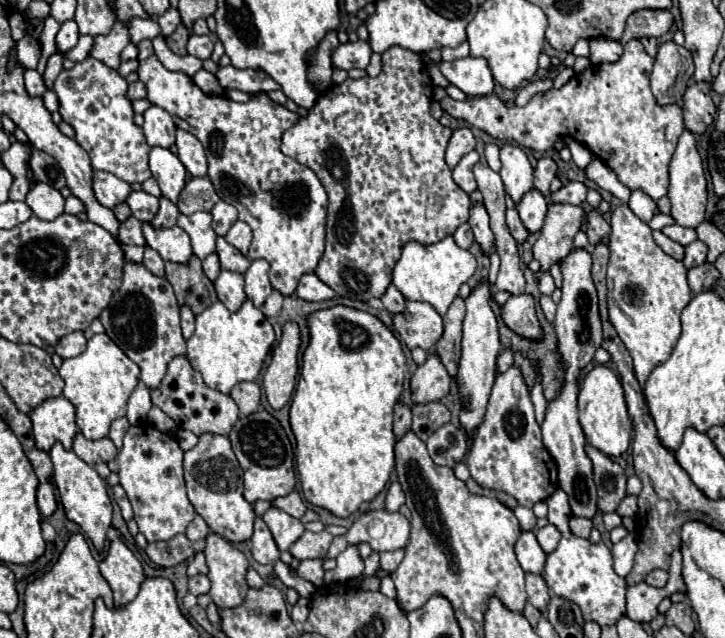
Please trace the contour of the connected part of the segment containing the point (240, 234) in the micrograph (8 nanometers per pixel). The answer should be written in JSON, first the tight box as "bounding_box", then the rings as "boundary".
{"bounding_box":[224,222,252,256],"boundary":[[[236,222],[230,230],[228,230],[228,234],[224,236],[226,238],[226,242],[230,242],[234,248],[238,248],[244,256],[248,254],[248,246],[250,246],[250,242],[252,242],[252,230],[250,230],[250,226],[246,224],[246,222]]]}

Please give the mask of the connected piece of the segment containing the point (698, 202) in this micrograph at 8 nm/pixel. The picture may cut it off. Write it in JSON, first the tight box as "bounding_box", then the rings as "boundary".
{"bounding_box":[668,130,706,228],"boundary":[[[684,130],[676,152],[672,156],[670,162],[670,188],[668,188],[668,198],[672,202],[672,218],[676,220],[676,224],[686,226],[686,228],[696,228],[702,220],[704,220],[704,210],[706,210],[706,178],[704,178],[704,170],[702,170],[702,160],[700,154],[696,150],[696,138],[690,130]]]}

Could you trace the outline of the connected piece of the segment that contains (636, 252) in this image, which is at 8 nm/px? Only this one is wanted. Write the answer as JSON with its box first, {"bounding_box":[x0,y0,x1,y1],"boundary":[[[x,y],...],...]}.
{"bounding_box":[608,204,692,386],"boundary":[[[626,204],[612,212],[612,234],[608,240],[608,310],[610,322],[634,360],[640,386],[650,372],[666,362],[680,338],[680,312],[692,298],[682,262],[664,254],[652,238],[652,230]]]}

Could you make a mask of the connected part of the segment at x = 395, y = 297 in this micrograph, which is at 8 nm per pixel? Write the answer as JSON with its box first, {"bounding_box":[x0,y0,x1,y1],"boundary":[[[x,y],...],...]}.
{"bounding_box":[380,286,406,314],"boundary":[[[388,286],[386,294],[384,294],[380,300],[382,300],[384,308],[386,308],[390,314],[400,314],[400,312],[406,310],[406,300],[404,300],[404,296],[396,290],[396,286]]]}

